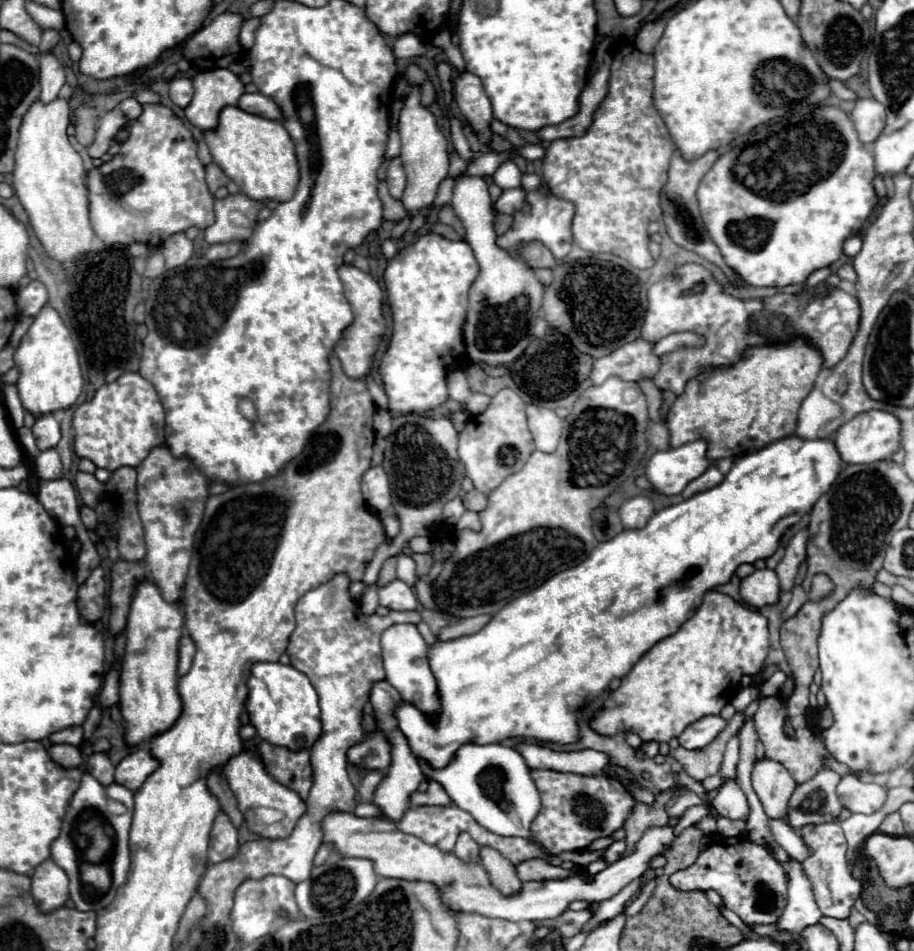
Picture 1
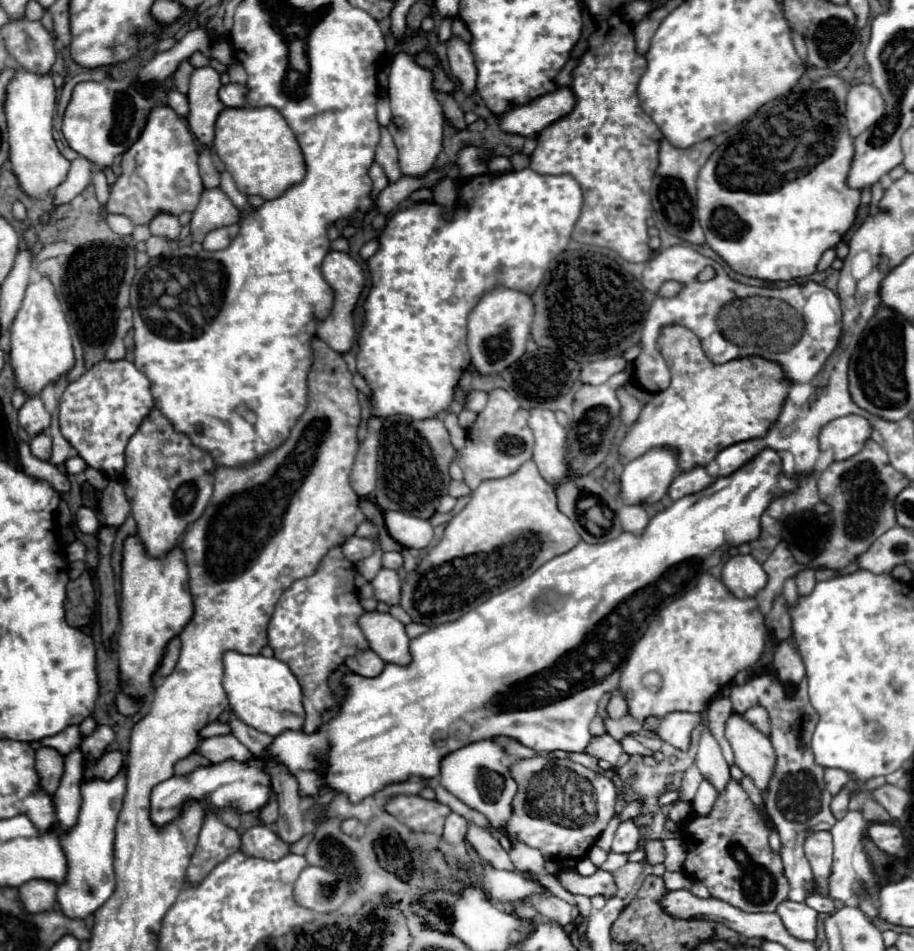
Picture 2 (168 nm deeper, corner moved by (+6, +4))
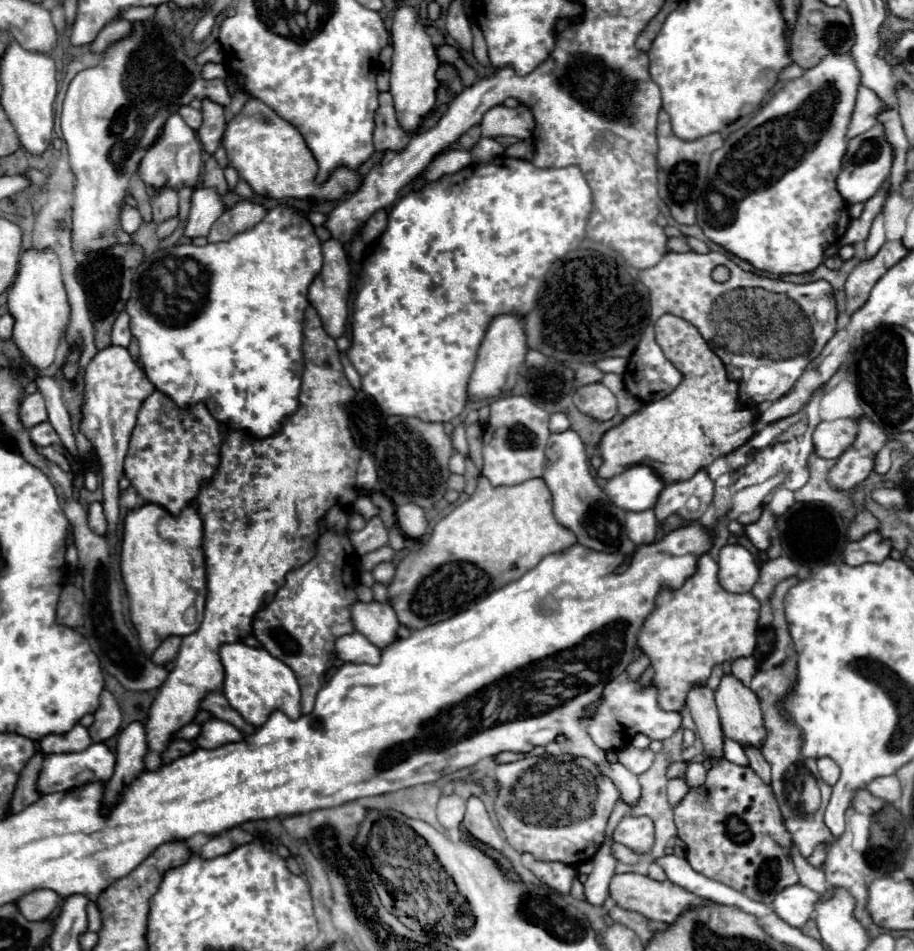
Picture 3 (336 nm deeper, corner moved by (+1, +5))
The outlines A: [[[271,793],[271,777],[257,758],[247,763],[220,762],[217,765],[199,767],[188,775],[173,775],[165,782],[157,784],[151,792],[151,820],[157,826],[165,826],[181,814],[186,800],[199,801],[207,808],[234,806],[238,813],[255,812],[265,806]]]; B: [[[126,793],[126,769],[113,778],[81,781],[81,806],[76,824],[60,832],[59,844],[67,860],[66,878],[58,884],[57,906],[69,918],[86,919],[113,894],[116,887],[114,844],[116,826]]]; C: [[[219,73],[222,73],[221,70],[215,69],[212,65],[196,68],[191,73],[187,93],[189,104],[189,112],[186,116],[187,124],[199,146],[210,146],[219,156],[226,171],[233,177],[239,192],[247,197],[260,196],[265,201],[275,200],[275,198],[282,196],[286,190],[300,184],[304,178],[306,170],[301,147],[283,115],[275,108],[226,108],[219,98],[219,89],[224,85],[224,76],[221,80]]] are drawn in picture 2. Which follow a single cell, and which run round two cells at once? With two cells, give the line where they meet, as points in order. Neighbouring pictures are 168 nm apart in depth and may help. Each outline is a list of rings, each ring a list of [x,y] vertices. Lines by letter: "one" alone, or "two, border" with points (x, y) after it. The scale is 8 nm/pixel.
A: one
B: one
C: two, border (225, 108), (216, 117), (212, 146)

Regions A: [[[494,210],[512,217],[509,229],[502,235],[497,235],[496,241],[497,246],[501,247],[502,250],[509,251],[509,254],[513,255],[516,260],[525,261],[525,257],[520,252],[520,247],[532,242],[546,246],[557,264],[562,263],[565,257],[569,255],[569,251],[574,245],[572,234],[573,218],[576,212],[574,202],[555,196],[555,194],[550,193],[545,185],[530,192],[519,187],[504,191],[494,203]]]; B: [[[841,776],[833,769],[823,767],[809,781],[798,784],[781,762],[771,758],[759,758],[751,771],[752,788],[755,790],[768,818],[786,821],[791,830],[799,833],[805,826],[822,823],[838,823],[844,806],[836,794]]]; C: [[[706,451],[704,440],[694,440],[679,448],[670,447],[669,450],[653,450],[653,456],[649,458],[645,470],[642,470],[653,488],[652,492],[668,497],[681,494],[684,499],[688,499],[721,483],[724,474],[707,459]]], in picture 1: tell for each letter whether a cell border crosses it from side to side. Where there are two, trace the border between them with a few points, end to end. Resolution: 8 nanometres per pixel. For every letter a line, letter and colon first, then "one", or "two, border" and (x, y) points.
A: two, border (526, 192), (524, 194), (524, 201), (527, 204), (526, 210), (516, 211), (510, 215)
B: two, border (796, 783), (788, 798), (786, 821)
C: two, border (712, 464), (695, 477), (680, 493)

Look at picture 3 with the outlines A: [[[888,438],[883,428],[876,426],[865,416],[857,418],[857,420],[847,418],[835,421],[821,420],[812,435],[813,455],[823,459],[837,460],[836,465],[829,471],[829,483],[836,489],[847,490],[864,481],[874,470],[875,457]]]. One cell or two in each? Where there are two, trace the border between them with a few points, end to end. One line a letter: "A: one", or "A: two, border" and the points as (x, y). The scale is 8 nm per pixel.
A: two, border (856, 420), (856, 434), (837, 460)

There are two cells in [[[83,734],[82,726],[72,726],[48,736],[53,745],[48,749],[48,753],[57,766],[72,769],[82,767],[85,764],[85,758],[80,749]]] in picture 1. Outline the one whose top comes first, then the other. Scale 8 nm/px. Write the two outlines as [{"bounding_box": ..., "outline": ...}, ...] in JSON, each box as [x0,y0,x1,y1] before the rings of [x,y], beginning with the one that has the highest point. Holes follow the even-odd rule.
[{"bounding_box":[48,726,83,747],"outline":[[[72,726],[70,728],[65,728],[65,730],[59,730],[51,736],[48,736],[52,745],[57,744],[69,744],[70,746],[80,747],[83,739],[83,727],[82,726]]]},{"bounding_box":[48,744,85,769],"outline":[[[57,744],[48,749],[50,758],[61,768],[72,769],[82,767],[85,758],[80,747],[70,746],[69,744]]]}]

